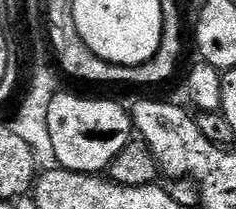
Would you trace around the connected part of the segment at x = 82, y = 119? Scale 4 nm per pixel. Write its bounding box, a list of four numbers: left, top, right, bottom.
[45,92,133,175]

